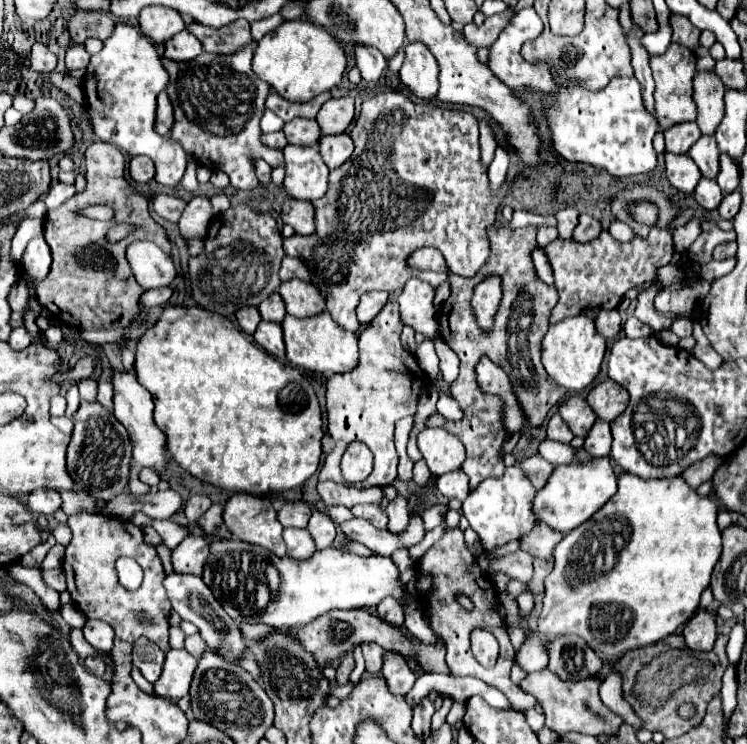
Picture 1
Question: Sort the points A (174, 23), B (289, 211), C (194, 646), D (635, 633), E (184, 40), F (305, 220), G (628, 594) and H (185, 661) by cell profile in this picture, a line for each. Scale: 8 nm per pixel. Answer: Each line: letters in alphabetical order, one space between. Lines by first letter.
A
B F
C
D G
E
H

